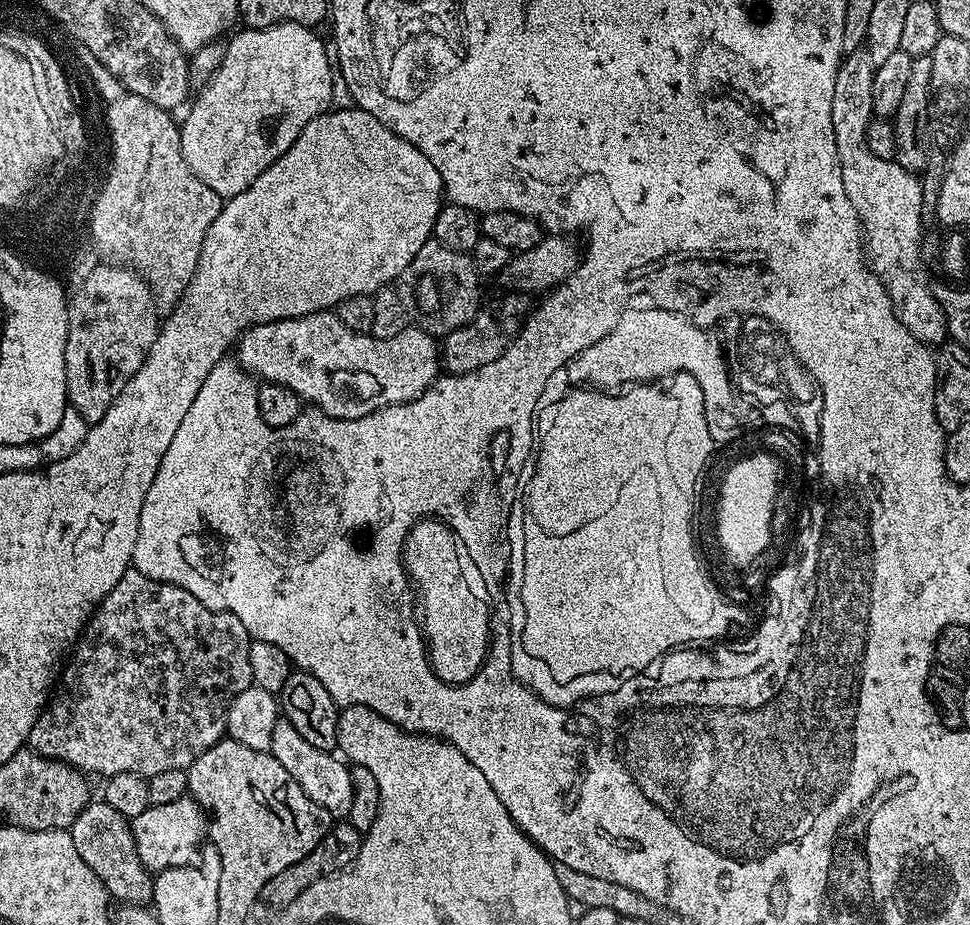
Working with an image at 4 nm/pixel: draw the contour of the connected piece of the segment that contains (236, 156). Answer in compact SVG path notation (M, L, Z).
M286 22L243 31L227 41L222 66L191 101L192 109L179 125L186 162L222 198L249 188L332 100L334 64L309 25Z

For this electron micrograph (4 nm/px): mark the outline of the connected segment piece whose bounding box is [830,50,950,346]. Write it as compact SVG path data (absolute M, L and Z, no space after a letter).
M857 50L847 53L840 61L840 69L834 78L834 102L830 102L830 118L834 122L834 142L838 142L838 158L842 166L842 186L846 186L846 198L850 198L850 206L854 206L854 210L860 215L860 222L862 225L862 235L864 237L864 246L866 249L866 259L872 273L884 283L884 288L888 291L890 302L896 311L896 317L906 326L906 330L910 330L910 334L914 334L914 338L918 338L923 344L929 346L939 346L949 339L950 333L948 331L948 316L943 308L941 308L933 285L928 285L928 268L924 265L924 256L920 253L920 228L925 227L924 215L922 214L922 206L924 205L924 186L921 177L914 172L907 172L902 170L902 166L898 166L893 160L886 158L878 158L877 155L870 150L867 144L867 127L870 126L874 119L872 114L872 99L870 98L870 90L874 87L875 67L871 58L868 57L867 51Z

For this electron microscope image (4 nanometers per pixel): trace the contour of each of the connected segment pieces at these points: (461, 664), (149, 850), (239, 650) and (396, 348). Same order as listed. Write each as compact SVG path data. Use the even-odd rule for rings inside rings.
M439 518L417 520L404 540L402 549L402 568L410 579L416 583L416 592L420 595L420 612L424 615L423 639L426 641L428 660L432 664L434 674L447 684L465 684L480 672L490 647L490 631L492 612L488 609L490 589L482 574L478 574L478 566L474 566L474 558L470 558L470 550L466 550L466 542L458 538L453 528L449 528Z
M185 794L176 802L153 804L142 814L131 817L132 837L136 843L136 853L145 868L153 874L159 874L165 868L174 868L178 864L189 863L193 859L192 851L206 836L206 812L191 795Z
M129 570L126 574L122 574L118 586L114 586L114 590L106 594L104 601L97 606L88 623L84 625L83 632L80 633L59 673L58 683L44 705L44 711L40 713L40 717L36 719L30 730L27 747L40 756L60 760L64 764L69 764L71 768L79 768L85 774L97 772L101 778L127 772L147 778L154 774L162 774L164 770L175 768L187 770L203 752L210 750L210 746L225 739L228 704L238 693L250 687L253 687L250 674L250 637L246 626L242 626L242 622L238 622L234 614L202 606L202 602L198 602L194 594L190 594L179 584L163 584L146 578L146 574Z
M335 311L315 312L244 329L238 341L238 363L253 377L261 376L261 381L284 384L294 390L301 401L308 403L309 400L312 403L309 405L325 412L327 416L353 420L395 404L417 400L426 389L436 383L442 372L442 352L438 347L438 340L431 336L433 333L419 327L407 328L402 330L402 334L394 334L394 338L383 340L366 332L350 330L350 326L343 324Z

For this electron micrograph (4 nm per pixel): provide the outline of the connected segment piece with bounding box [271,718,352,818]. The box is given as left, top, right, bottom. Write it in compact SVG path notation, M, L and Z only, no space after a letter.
M283 718L277 719L274 726L271 753L275 760L282 762L282 767L288 771L290 778L294 778L294 782L298 782L298 786L302 786L306 795L322 806L322 810L326 810L333 818L347 817L352 801L352 769L347 763L343 764L343 759L335 760L331 751L310 746L310 742L306 742L306 738L302 738L302 734L298 734L298 730L294 730L294 726L290 726L290 722Z

